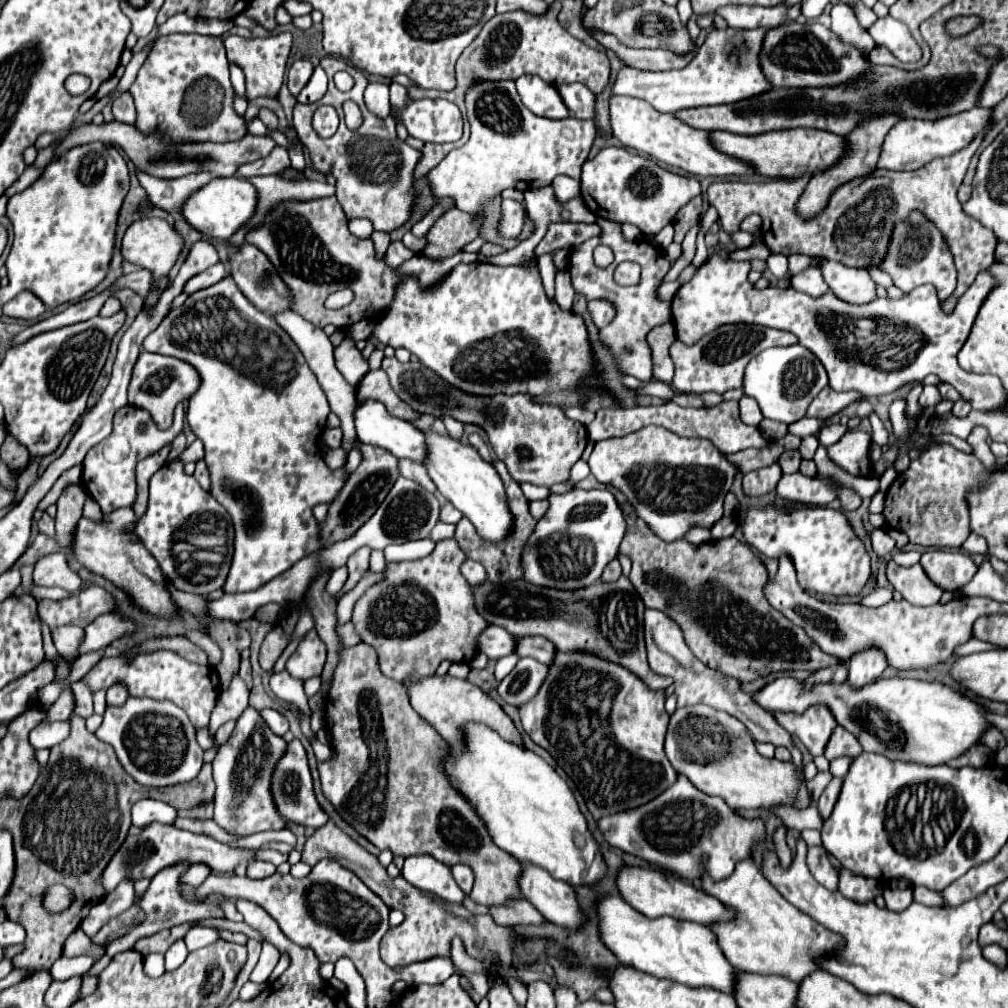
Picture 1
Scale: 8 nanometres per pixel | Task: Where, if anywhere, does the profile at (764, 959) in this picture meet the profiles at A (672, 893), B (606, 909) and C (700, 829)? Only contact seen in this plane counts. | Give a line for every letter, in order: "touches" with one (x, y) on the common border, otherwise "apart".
A: touches (719, 902)
B: touches (721, 950)
C: touches (722, 878)

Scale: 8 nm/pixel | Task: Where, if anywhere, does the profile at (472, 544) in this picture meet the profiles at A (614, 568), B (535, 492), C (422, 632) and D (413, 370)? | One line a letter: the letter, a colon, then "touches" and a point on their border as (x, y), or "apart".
A: apart
B: touches (523, 493)
C: touches (459, 547)
D: touches (509, 471)

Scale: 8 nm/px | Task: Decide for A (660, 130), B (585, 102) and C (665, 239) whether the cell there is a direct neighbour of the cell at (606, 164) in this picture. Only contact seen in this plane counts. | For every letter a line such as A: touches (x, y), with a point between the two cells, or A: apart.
A: touches (638, 153)
B: apart
C: touches (663, 227)

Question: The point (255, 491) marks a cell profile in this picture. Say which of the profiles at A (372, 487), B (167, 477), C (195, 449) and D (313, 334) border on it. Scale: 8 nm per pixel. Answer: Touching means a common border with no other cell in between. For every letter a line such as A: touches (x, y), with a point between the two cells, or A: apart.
A: touches (339, 489)
B: touches (234, 534)
C: touches (203, 447)
D: touches (304, 359)

